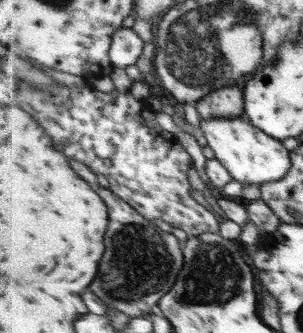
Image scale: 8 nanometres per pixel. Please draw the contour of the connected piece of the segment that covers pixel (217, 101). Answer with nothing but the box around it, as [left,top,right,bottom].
[195,85,246,119]

